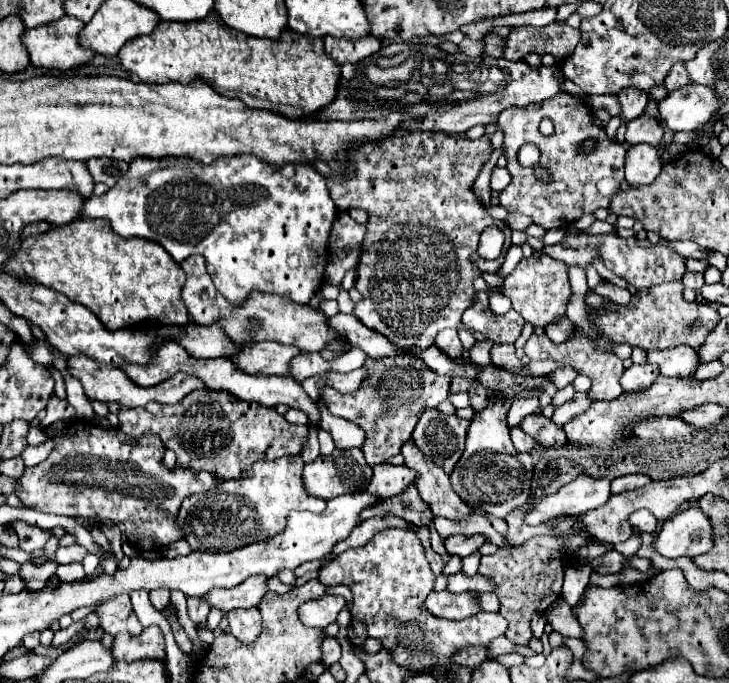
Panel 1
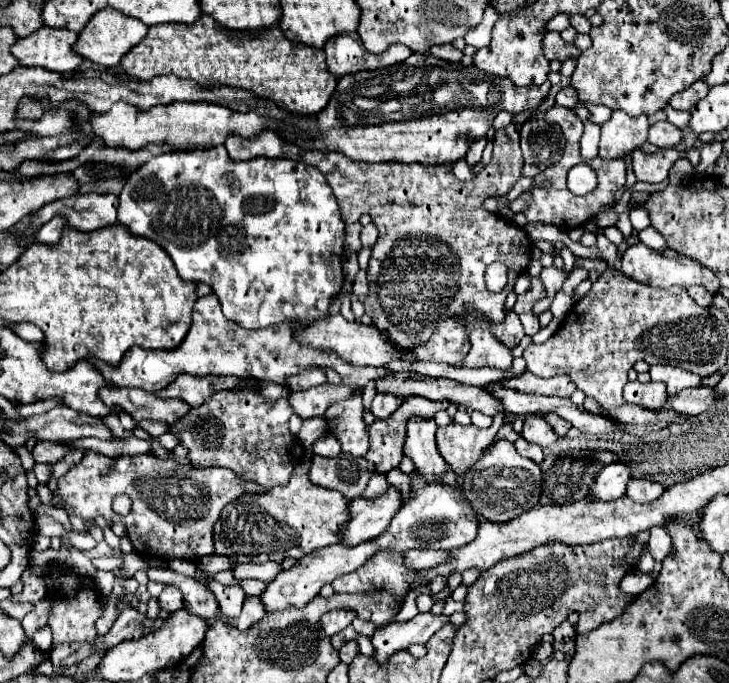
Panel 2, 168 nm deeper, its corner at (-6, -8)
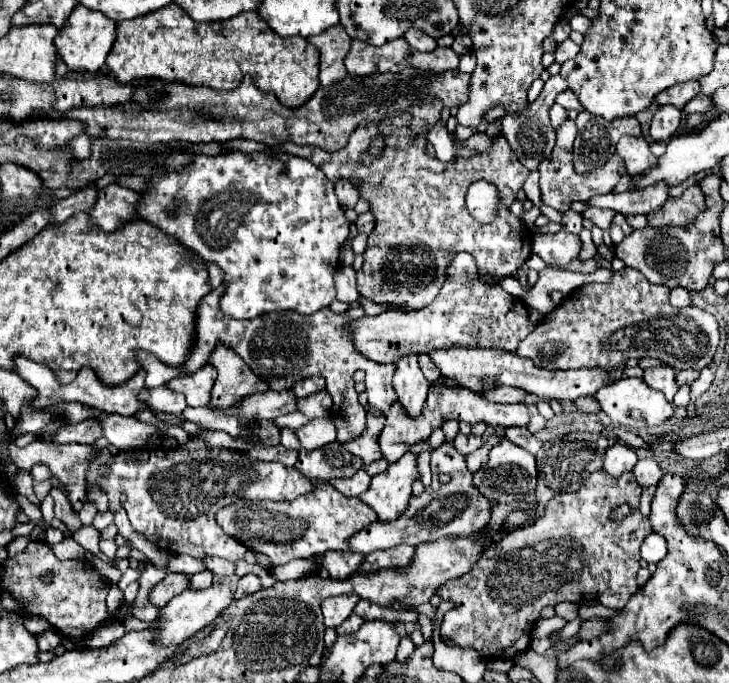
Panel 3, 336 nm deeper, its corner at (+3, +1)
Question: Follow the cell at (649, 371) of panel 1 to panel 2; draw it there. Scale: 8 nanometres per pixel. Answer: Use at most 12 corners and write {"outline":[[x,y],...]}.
{"outline":[[628,381],[624,399],[646,409],[666,405],[666,385]]}

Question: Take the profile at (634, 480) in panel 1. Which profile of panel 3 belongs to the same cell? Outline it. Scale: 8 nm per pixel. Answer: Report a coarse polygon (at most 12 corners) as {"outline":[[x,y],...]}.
{"outline":[[651,458],[639,460],[633,468],[643,488],[655,486],[663,476]]}

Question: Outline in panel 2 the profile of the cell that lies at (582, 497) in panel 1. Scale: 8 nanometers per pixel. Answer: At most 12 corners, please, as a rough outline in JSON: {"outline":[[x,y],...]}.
{"outline":[[612,463],[596,475],[590,495],[600,501],[624,497],[630,469]]}

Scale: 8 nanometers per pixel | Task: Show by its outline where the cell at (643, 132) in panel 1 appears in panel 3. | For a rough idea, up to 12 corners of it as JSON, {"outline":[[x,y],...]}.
{"outline":[[659,106],[649,136],[667,142],[679,130],[681,110]]}

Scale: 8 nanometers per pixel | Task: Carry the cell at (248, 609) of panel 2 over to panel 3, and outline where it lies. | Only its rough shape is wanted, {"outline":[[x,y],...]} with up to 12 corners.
{"outline":[[245,574],[239,580],[233,598],[261,590],[255,574]]}

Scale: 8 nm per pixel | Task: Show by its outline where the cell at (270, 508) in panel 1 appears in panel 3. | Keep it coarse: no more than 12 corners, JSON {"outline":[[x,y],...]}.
{"outline":[[333,486],[293,502],[235,500],[225,532],[275,566],[349,538],[377,514]]}

